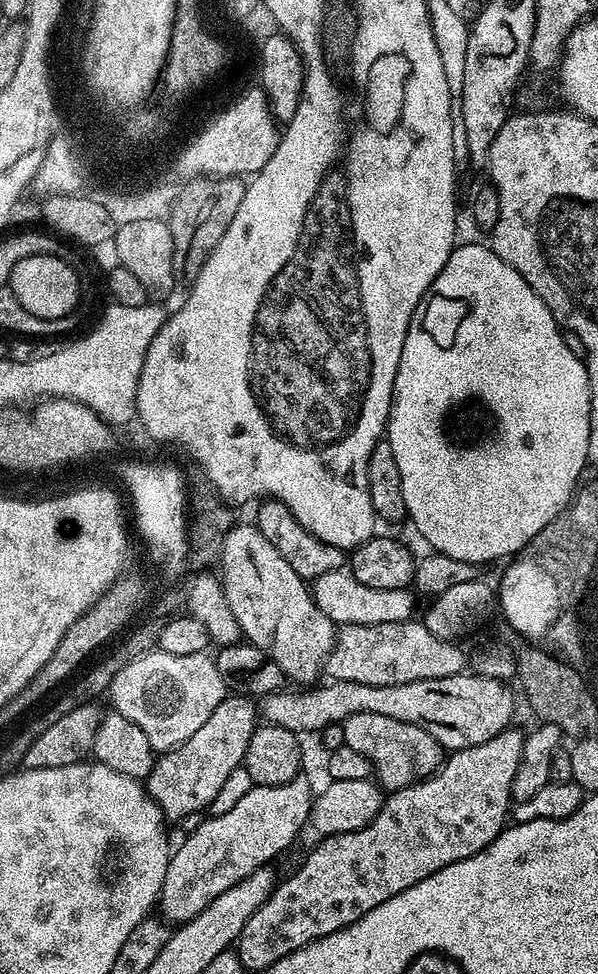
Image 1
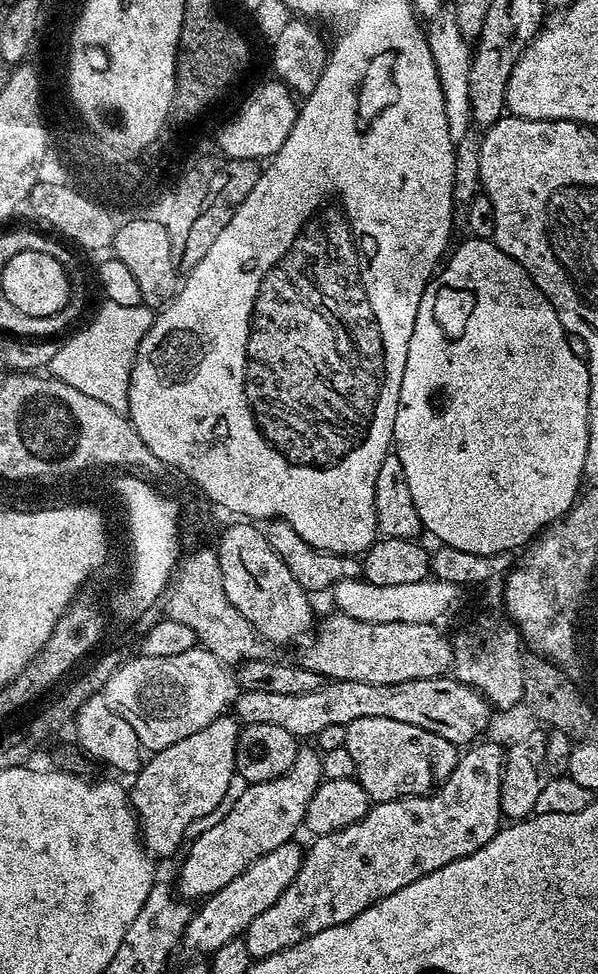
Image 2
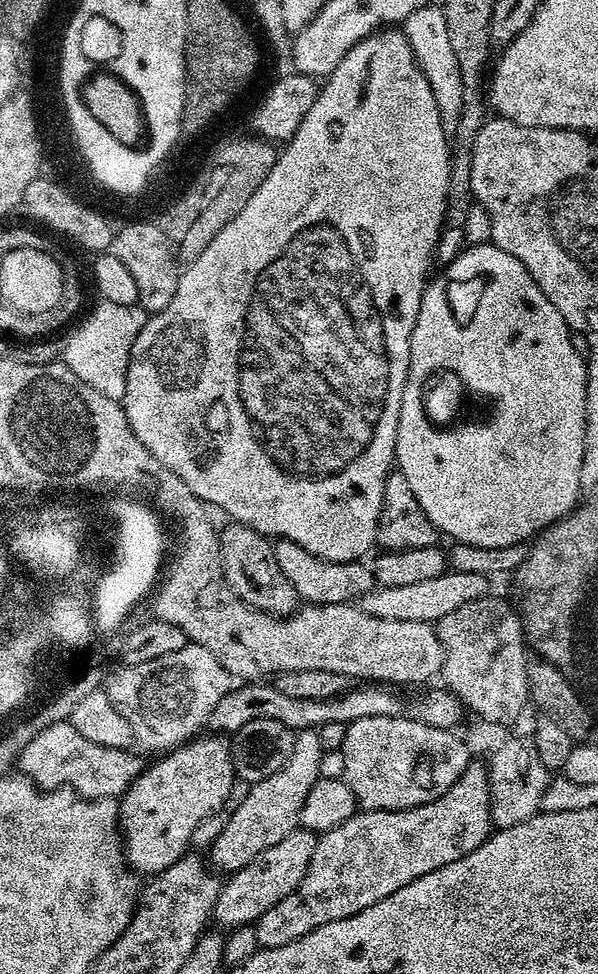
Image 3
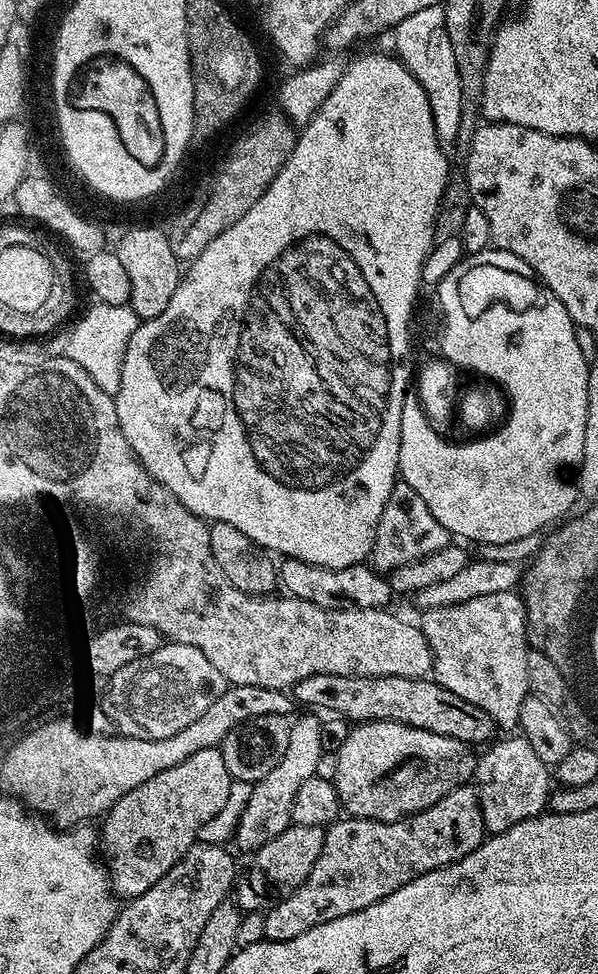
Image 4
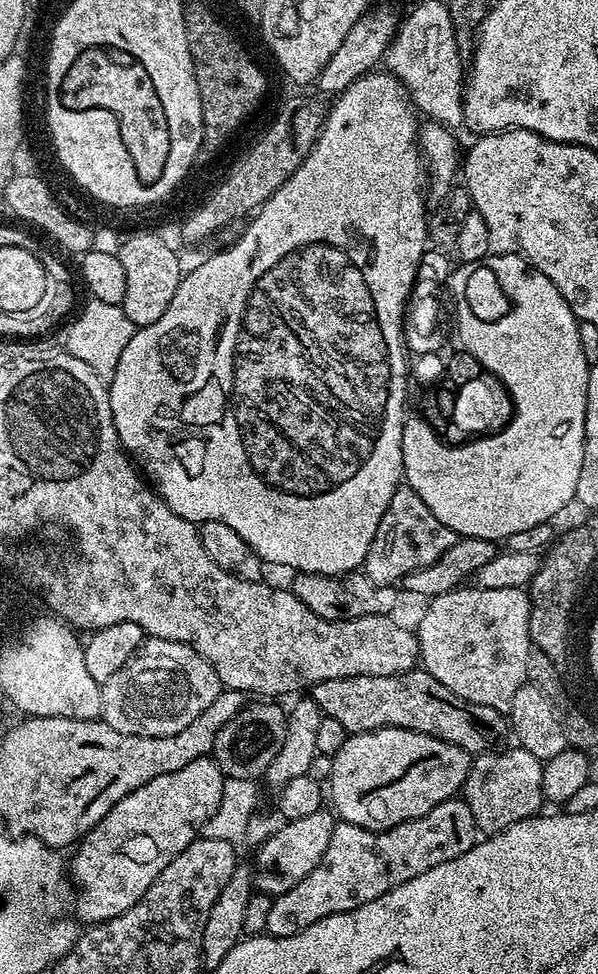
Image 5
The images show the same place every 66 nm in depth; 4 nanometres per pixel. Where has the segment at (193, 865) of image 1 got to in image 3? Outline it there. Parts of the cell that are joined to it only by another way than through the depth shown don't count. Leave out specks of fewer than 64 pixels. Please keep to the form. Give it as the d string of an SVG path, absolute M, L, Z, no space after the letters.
M316 730L297 731L283 766L270 774L270 778L262 778L251 785L245 791L244 797L235 801L236 809L226 816L222 830L210 845L210 864L213 869L231 874L239 868L245 868L255 856L262 854L262 850L282 842L282 838L286 838L286 834L297 827L302 802L306 800L310 786L314 786L314 782L320 779L318 766L322 763L322 754L326 750L326 744L320 741L320 735Z

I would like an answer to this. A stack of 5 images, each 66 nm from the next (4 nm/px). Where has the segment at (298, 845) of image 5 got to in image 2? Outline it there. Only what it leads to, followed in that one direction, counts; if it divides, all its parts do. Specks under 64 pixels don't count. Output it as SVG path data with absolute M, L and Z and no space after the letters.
M289 842L278 846L278 850L270 850L270 854L262 854L262 858L258 858L246 870L242 870L238 878L226 882L222 890L207 897L199 905L201 908L197 907L193 911L184 931L183 947L196 952L192 954L211 954L218 950L218 946L226 946L226 942L243 937L250 922L254 922L254 918L258 918L262 910L274 906L274 902L282 896L286 886L294 882L304 861L304 853L303 847L299 848L296 842Z

